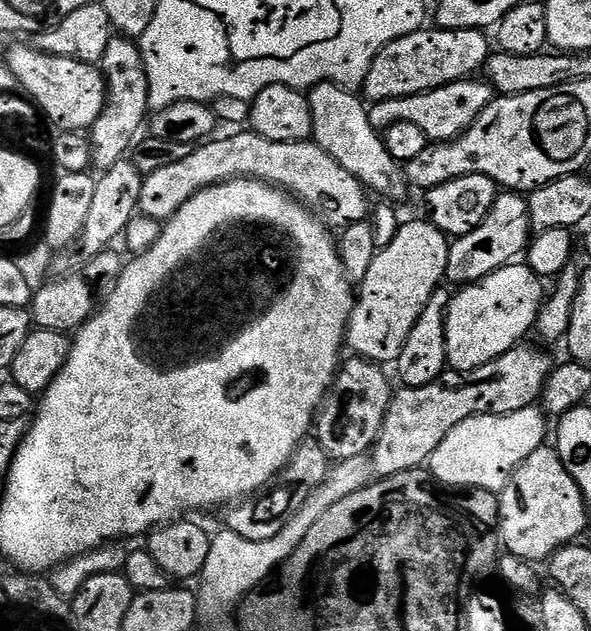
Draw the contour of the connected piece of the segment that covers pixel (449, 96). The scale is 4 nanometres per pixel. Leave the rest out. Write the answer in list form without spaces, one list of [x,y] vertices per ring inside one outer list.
[[[475,78],[460,79],[450,85],[442,85],[433,91],[427,91],[421,95],[410,97],[398,97],[387,99],[381,103],[372,103],[368,107],[370,125],[378,132],[385,132],[396,123],[413,123],[418,129],[435,133],[435,131],[452,131],[448,133],[459,133],[465,131],[469,125],[490,105],[494,98],[494,92],[487,82],[475,83]]]

